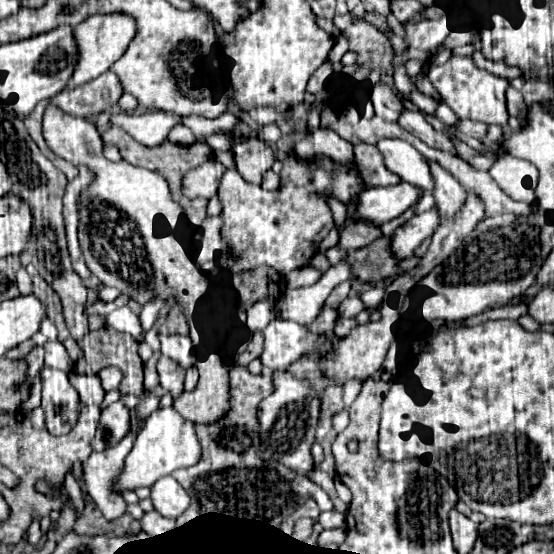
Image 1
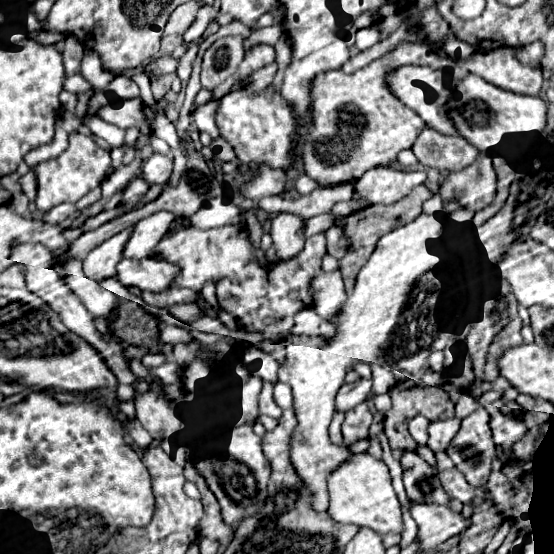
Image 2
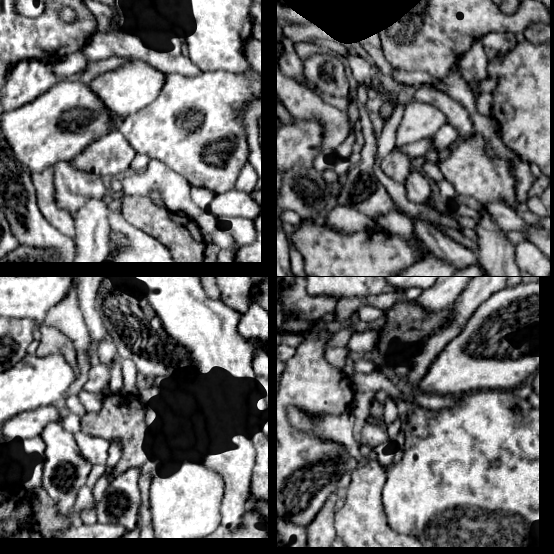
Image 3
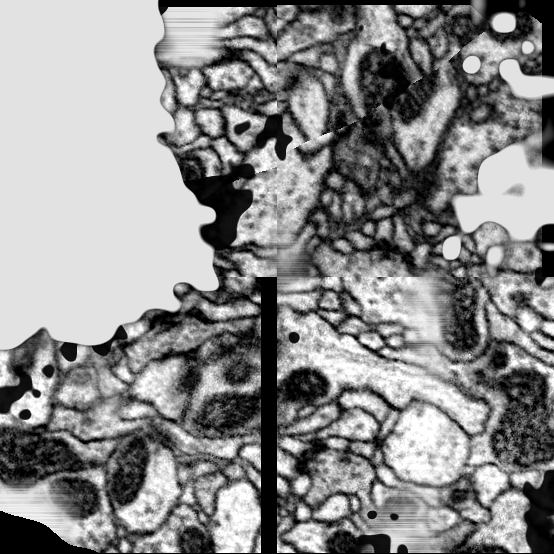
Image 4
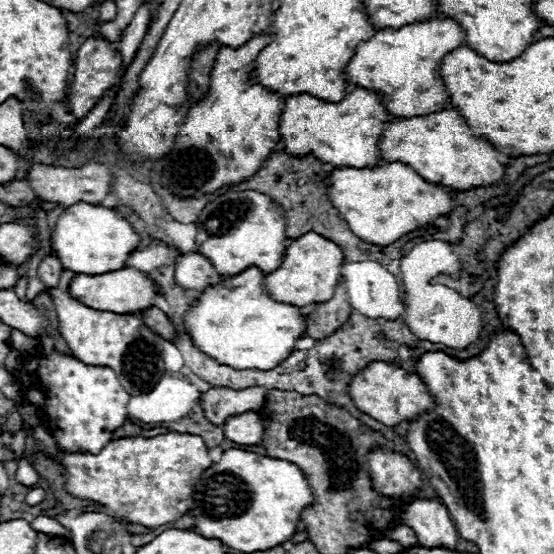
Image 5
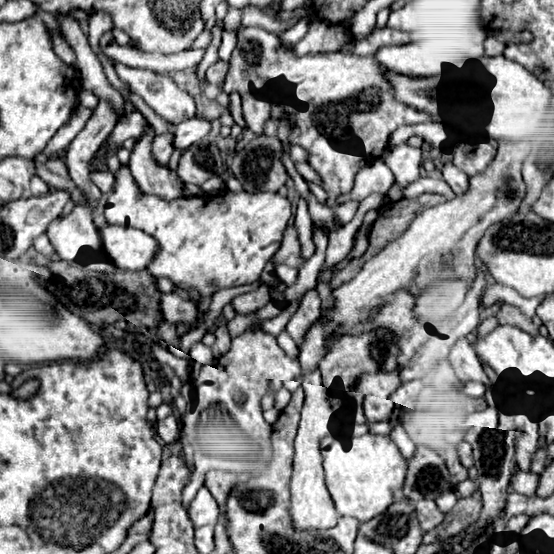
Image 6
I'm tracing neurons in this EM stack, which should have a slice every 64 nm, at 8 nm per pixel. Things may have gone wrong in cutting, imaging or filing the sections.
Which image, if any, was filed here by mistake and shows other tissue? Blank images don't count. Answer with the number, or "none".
5

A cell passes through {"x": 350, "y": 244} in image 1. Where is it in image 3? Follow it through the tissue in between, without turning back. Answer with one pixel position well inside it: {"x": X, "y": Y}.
{"x": 366, "y": 314}

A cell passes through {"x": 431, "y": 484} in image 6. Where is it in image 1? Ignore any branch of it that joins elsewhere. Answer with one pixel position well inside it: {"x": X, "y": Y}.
{"x": 115, "y": 422}

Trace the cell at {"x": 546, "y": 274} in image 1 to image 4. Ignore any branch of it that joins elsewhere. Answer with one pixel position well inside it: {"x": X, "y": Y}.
{"x": 422, "y": 56}

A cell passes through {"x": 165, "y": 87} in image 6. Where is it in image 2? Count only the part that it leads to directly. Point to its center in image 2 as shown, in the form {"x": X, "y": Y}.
{"x": 128, "y": 114}

